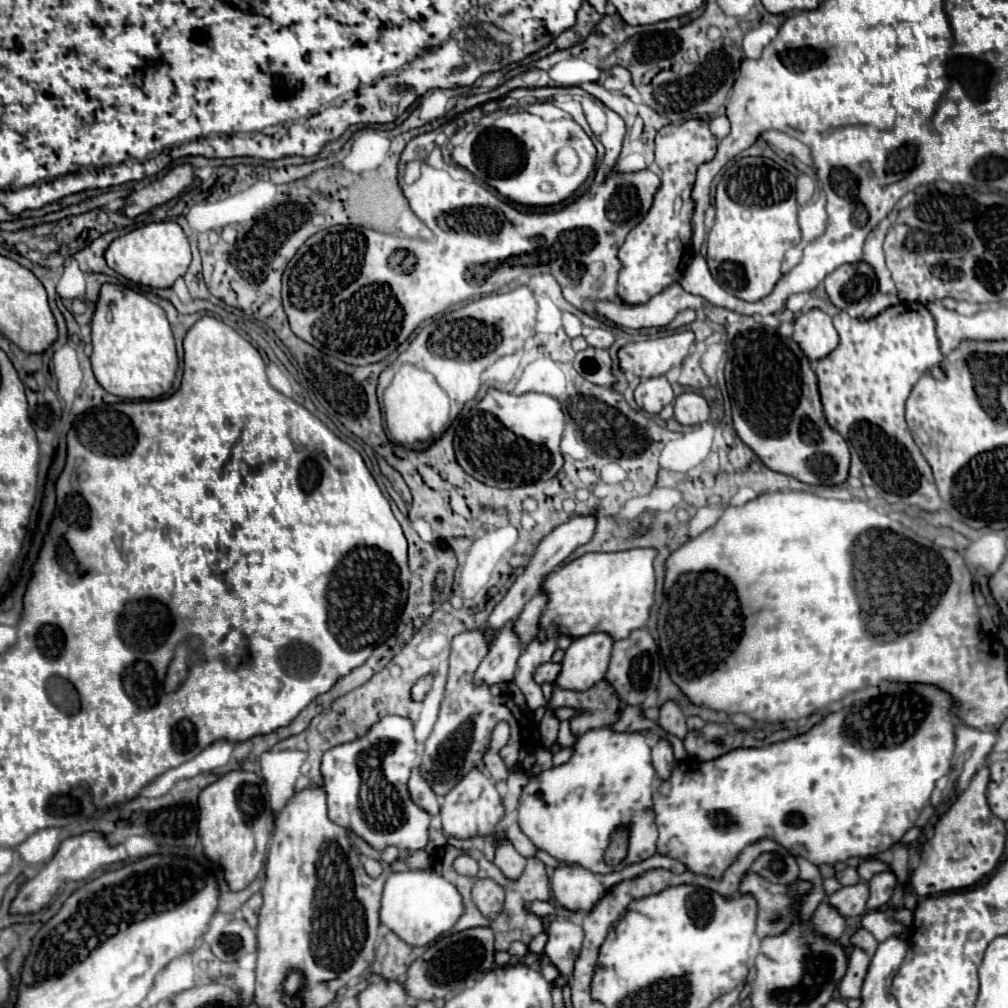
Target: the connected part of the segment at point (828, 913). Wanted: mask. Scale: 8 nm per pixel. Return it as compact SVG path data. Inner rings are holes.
M826 901L816 909L812 917L812 929L828 939L838 939L844 933L844 917Z

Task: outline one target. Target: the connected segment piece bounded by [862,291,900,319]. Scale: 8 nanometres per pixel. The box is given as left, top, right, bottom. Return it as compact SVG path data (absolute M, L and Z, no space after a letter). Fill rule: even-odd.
M878 291L878 293L874 295L874 299L870 301L868 309L864 311L862 319L872 319L872 317L876 317L878 313L882 313L884 309L888 309L888 307L892 307L892 305L896 305L896 303L900 303L900 299L898 299L896 295L888 295L888 293Z

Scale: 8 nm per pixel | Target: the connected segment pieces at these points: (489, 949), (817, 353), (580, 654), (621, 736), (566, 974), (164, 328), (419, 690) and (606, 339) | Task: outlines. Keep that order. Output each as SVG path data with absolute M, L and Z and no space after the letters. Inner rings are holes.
M472 927L432 943L424 951L424 955L410 965L404 985L408 995L414 999L428 999L428 1001L440 999L450 995L454 991L452 985L456 985L458 981L466 981L472 975L472 971L488 971L492 967L494 967L494 931L490 927ZM470 931L474 931L474 945ZM456 943L458 943L458 951L456 951Z
M812 309L794 321L792 339L800 345L810 363L816 363L838 347L838 333L832 317L820 309Z
M590 633L574 639L564 653L556 685L570 691L586 691L596 685L608 669L612 643L614 641L604 633Z
M608 727L598 731L584 733L576 745L574 755L568 763L550 767L540 775L532 777L532 781L524 787L518 807L518 823L520 829L528 835L528 839L554 859L566 865L580 865L596 875L610 873L614 869L622 869L626 865L640 863L656 853L656 823L652 811L652 787L654 787L654 767L650 761L650 747L640 733L616 733ZM626 827L630 829L628 837L628 855L618 867L606 867L604 851L610 843L610 835L614 829Z
M552 921L548 927L548 943L544 947L544 955L558 969L558 977L554 979L556 987L564 987L570 983L574 973L574 961L578 959L582 947L582 929L570 921Z
M102 285L92 319L90 361L96 379L112 395L124 399L158 399L168 393L178 371L178 355L164 309L130 287Z
M428 673L428 675L420 677L420 679L414 683L412 691L410 691L412 699L414 699L414 701L424 701L424 699L428 697L428 693L434 689L434 681L436 681L436 675L434 675L434 673Z
M598 327L598 329L592 329L592 331L586 335L586 341L588 341L588 345L592 345L592 347L608 349L608 347L614 343L614 335L612 335L610 329Z

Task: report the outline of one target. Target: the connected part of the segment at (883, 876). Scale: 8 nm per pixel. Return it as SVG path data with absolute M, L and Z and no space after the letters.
M884 871L884 873L874 875L868 883L870 897L868 897L866 909L880 909L880 907L888 905L892 891L894 891L894 885L896 885L896 877L892 871Z

